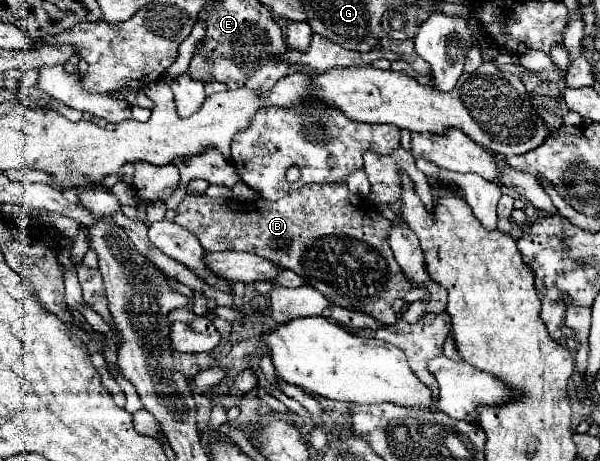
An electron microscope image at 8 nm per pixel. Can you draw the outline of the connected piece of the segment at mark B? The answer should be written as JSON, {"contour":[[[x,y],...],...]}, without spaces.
{"contour":[[[311,184],[303,186],[275,202],[259,200],[259,206],[253,202],[237,202],[237,200],[223,200],[223,198],[209,198],[205,194],[187,194],[177,206],[175,222],[189,232],[193,232],[207,252],[221,252],[221,250],[243,250],[259,254],[267,260],[275,260],[281,268],[289,268],[295,274],[309,280],[313,288],[317,288],[327,300],[339,304],[343,308],[359,310],[375,320],[381,320],[385,326],[395,324],[397,314],[393,310],[393,302],[403,298],[409,290],[417,288],[411,282],[399,264],[393,258],[393,252],[387,244],[387,232],[391,222],[383,218],[375,204],[369,206],[367,198],[349,192],[347,184]]]}

